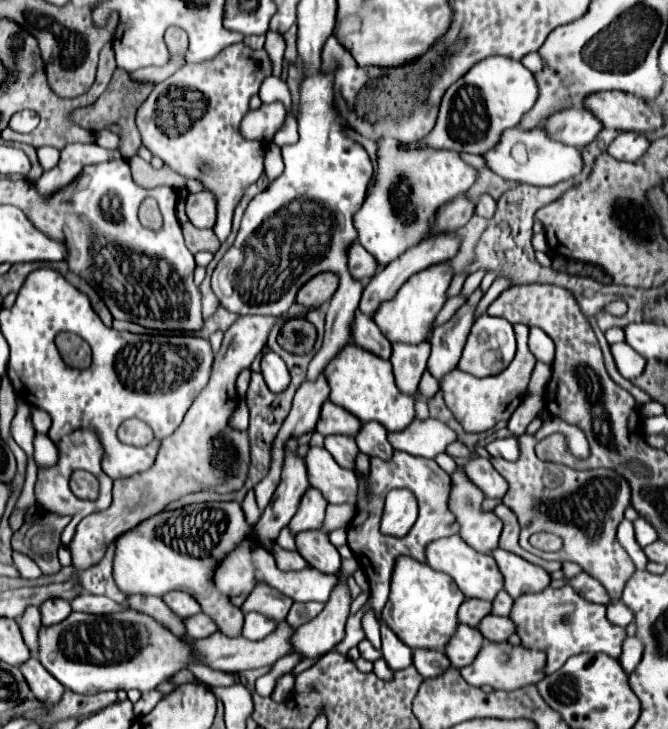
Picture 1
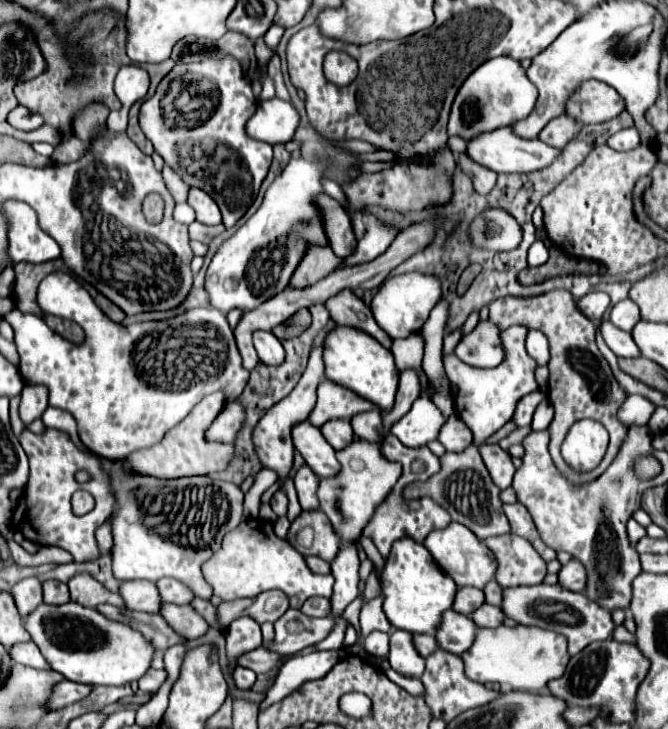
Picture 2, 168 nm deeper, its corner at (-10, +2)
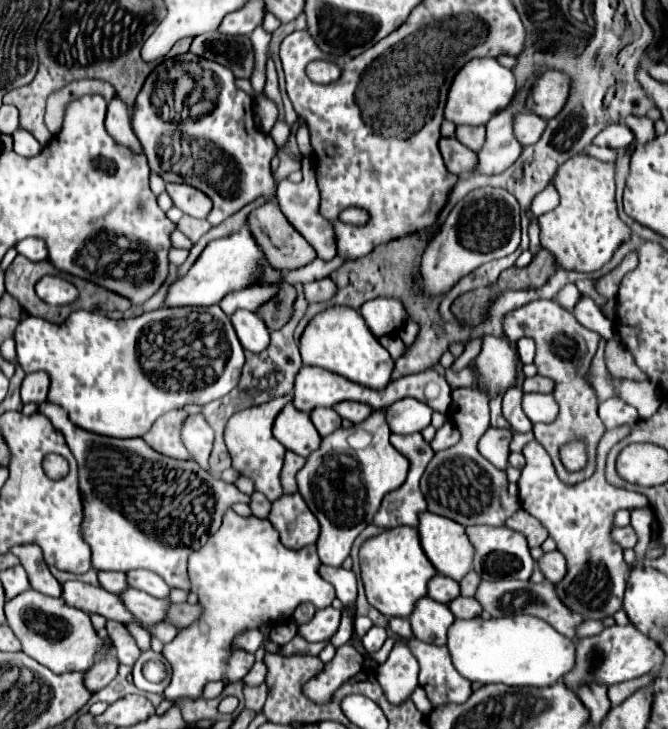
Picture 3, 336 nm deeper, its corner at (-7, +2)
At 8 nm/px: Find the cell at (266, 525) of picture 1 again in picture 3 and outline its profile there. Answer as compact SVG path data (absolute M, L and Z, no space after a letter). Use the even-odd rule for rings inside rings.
M254 492L254 494L252 494L252 504L250 504L250 508L252 508L252 514L254 514L256 518L268 518L270 508L272 508L272 502L270 502L268 498L264 498L264 494Z

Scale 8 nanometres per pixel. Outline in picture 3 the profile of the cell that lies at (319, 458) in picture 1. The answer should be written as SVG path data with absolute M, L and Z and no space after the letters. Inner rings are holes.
M288 404L278 414L274 422L274 436L286 446L286 450L292 450L302 458L308 458L308 454L312 450L318 450L322 442L310 416L296 410L292 404Z

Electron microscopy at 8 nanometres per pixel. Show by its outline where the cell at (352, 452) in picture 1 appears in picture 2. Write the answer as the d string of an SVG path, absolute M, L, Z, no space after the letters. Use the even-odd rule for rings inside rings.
M331 420L331 422L327 422L327 426L323 426L319 430L335 450L341 450L343 446L353 442L353 430L351 430L349 420Z

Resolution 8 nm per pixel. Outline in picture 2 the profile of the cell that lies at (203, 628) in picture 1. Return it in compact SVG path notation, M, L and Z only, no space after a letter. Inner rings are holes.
M161 602L163 606L159 606L159 616L165 618L165 622L183 638L199 638L207 632L207 622L203 616L195 614L195 610L191 610L191 606L179 606L179 604L167 604Z

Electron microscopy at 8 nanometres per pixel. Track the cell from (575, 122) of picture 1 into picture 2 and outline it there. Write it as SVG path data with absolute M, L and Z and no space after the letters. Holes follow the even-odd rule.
M563 114L563 116L557 116L551 122L547 122L547 126L539 132L537 138L553 148L563 148L573 138L573 134L577 134L579 126L581 126L579 122L575 122L573 118L567 118Z

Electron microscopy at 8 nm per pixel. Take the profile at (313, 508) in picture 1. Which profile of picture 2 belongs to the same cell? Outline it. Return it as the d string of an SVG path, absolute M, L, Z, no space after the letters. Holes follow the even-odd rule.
M301 466L297 470L297 474L293 476L293 482L297 488L301 508L303 510L317 510L319 500L315 500L315 486L319 484L319 478L313 474L313 470L309 470L307 466Z

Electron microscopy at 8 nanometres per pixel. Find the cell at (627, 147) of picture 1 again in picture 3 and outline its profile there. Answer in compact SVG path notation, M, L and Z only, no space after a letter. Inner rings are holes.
M612 124L612 126L606 126L594 138L594 144L596 146L608 146L608 148L624 148L632 140L634 140L634 134L626 124Z

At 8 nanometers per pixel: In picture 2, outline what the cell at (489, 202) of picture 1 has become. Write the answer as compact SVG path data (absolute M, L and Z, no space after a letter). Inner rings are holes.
M461 154L461 156L459 156L459 162L461 162L463 170L467 172L467 176L473 180L475 190L477 190L479 194L489 194L491 188L495 186L495 178L497 178L497 174L495 174L493 170L485 168L485 166L473 162L467 154Z

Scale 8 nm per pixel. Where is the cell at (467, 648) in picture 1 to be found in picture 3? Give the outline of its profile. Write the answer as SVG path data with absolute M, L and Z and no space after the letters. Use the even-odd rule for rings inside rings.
M422 598L410 616L410 624L416 638L436 646L446 646L448 626L452 626L454 620L456 618L448 610L448 606L432 598Z

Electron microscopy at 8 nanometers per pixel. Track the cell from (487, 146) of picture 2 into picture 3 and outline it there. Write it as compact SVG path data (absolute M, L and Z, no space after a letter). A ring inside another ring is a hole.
M458 126L456 138L470 150L480 152L486 142L486 130L484 130L484 126Z

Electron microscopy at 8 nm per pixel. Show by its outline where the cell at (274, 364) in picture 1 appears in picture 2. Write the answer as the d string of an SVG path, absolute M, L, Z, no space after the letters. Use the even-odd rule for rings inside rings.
M255 330L253 332L253 346L255 346L261 362L265 362L269 366L277 366L279 362L283 362L283 352L285 350L283 350L281 342L271 332Z

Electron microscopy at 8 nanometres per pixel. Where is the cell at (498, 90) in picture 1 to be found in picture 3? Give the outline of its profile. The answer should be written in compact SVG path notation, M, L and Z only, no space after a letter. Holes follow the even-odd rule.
M476 58L468 62L454 78L444 118L456 126L484 126L496 112L504 110L516 92L516 78L512 70L504 68L496 58Z

